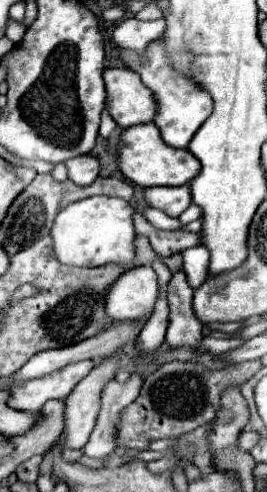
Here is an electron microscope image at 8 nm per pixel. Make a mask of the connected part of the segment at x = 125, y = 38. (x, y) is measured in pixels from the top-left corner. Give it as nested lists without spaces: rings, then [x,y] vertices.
[[[164,18],[154,21],[140,21],[140,19],[122,19],[118,21],[114,29],[114,41],[120,47],[134,49],[138,55],[152,43],[159,39],[166,30],[166,21]]]

